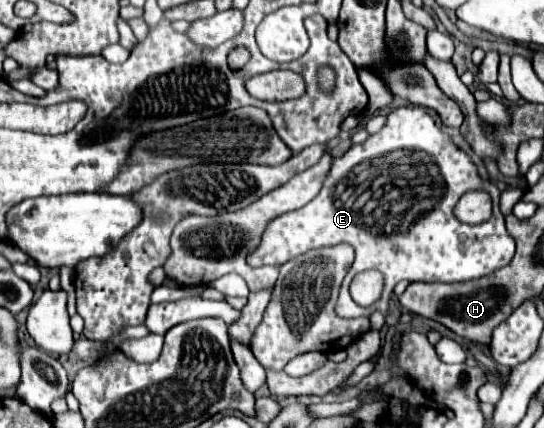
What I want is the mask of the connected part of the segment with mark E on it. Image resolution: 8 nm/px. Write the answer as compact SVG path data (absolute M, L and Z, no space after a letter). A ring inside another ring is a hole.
M421 105L392 109L378 133L370 135L360 145L352 145L342 157L334 157L334 167L330 167L322 191L306 207L278 215L278 219L266 225L262 243L250 251L246 261L252 267L282 265L308 249L334 243L352 245L356 261L342 283L336 303L336 313L348 319L370 317L378 309L386 313L392 289L402 279L460 283L480 279L506 267L514 257L514 239L508 235L504 215L498 207L500 191L490 181L478 177L470 157L440 131L434 119ZM368 183L378 185L374 187L376 191L366 191ZM476 189L494 193L494 213L488 221L478 225L460 223L452 209L466 191ZM356 269L376 269L384 275L382 295L368 307L356 305L348 293Z

